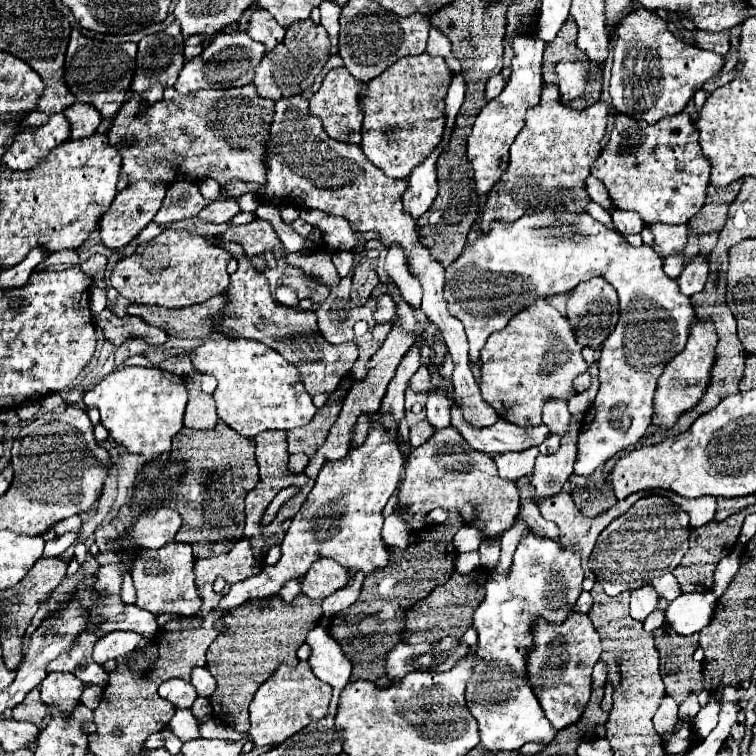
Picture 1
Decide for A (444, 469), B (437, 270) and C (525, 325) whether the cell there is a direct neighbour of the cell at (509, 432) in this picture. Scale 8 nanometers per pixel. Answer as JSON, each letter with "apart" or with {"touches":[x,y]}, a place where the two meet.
{"A":{"touches":[468,444]},"B":{"touches":[468,420]},"C":{"touches":[518,424]}}

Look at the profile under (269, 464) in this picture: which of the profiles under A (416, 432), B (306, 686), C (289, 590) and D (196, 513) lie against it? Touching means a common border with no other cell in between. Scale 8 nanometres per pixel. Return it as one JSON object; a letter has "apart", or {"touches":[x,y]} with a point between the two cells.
{"A":"apart","B":"apart","C":"apart","D":{"touches":[257,466]}}

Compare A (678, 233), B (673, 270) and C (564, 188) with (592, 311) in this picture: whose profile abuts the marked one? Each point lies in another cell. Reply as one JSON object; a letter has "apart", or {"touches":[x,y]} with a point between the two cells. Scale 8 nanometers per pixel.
{"A":"apart","B":"apart","C":"apart"}

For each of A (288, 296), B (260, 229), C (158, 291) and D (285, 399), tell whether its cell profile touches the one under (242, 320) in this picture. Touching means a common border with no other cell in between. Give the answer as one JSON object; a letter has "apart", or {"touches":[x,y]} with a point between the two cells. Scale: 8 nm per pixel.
{"A":{"touches":[288,306]},"B":{"touches":[237,244]},"C":{"touches":[225,248]},"D":{"touches":[279,354]}}

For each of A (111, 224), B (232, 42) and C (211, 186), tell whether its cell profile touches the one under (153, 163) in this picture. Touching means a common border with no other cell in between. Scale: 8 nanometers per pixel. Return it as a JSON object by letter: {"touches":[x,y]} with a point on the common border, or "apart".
{"A":{"touches":[148,182]},"B":{"touches":[210,88]},"C":{"touches":[210,178]}}

